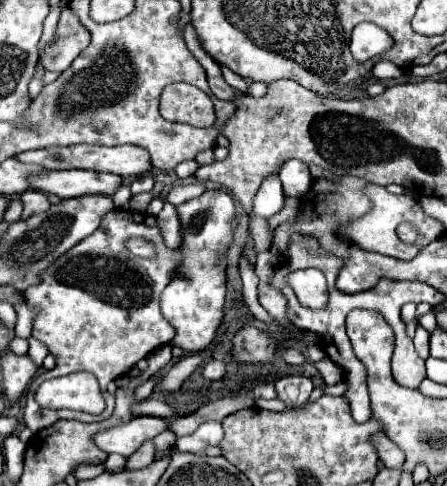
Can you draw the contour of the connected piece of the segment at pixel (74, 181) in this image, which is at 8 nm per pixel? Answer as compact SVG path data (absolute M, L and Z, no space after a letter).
M50 171L32 179L32 189L54 193L62 199L84 197L84 195L114 195L122 185L120 175L98 173L98 171Z

